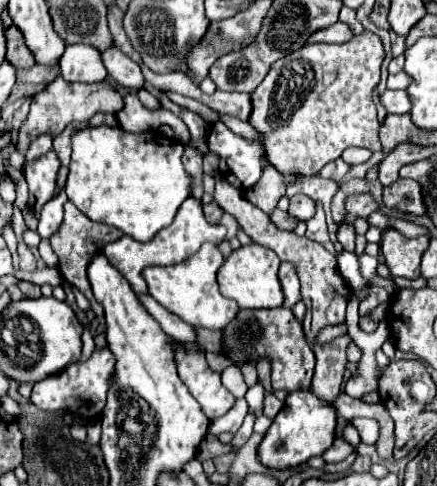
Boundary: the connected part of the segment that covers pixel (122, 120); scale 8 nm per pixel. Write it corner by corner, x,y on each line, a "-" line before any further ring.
135,93
125,95
123,103
125,103
123,109
117,111
117,115
115,115
121,129
125,129
129,133
145,133
145,131
157,131
161,125
169,125
175,133
175,139
179,139
183,145
187,143
187,139
191,139
187,125
179,117
175,117
171,111
167,111
163,107
151,111
141,105
141,101

